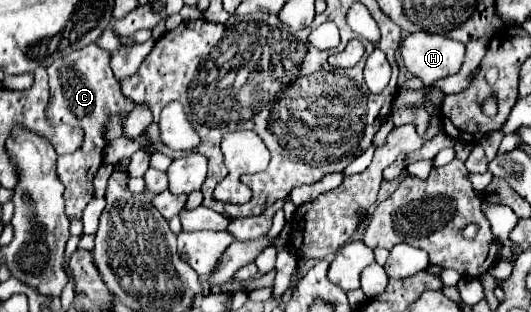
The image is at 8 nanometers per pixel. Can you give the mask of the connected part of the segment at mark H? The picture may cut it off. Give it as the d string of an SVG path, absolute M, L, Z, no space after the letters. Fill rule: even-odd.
M413 33L401 47L407 69L421 77L423 83L435 83L459 73L465 57L465 45L443 35Z

